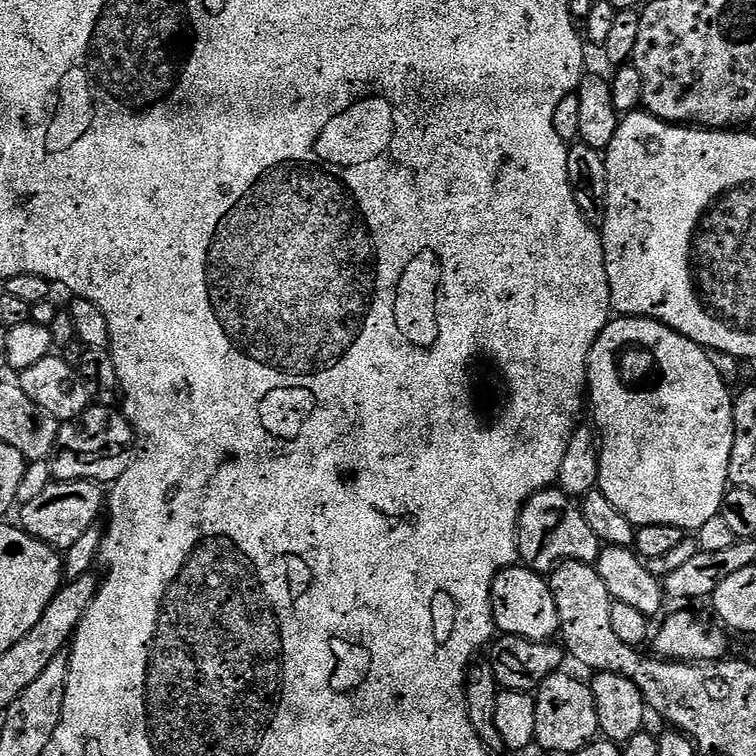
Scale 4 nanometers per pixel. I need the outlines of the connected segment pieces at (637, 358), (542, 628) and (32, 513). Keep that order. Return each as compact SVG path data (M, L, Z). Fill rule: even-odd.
M646 316L609 319L590 350L586 388L588 384L592 416L600 431L598 487L634 526L669 524L698 530L710 518L720 515L724 495L730 487L728 466L734 439L734 400L731 395L728 397L728 388L711 358L690 338Z
M523 566L503 568L492 583L492 623L495 631L505 636L551 641L559 633L560 623L547 579Z
M56 480L38 494L38 498L30 498L19 509L19 527L57 550L66 550L86 534L86 530L97 527L102 511L106 506L106 492L95 480Z

